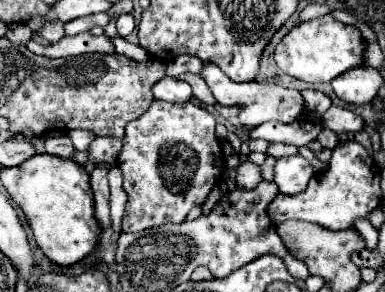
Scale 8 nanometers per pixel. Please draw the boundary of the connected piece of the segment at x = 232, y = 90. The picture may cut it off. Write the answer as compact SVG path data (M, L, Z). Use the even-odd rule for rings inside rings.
M204 63L204 69L202 69L202 79L208 83L212 95L216 97L218 105L226 105L226 107L242 107L240 111L240 121L254 129L258 127L260 123L264 121L270 121L270 119L276 119L276 121L282 121L282 123L292 123L294 119L298 119L304 111L304 101L300 97L298 91L294 89L286 89L282 85L276 85L276 83L258 83L258 81L250 81L250 83L234 83L226 77L226 73L214 65L214 63Z

